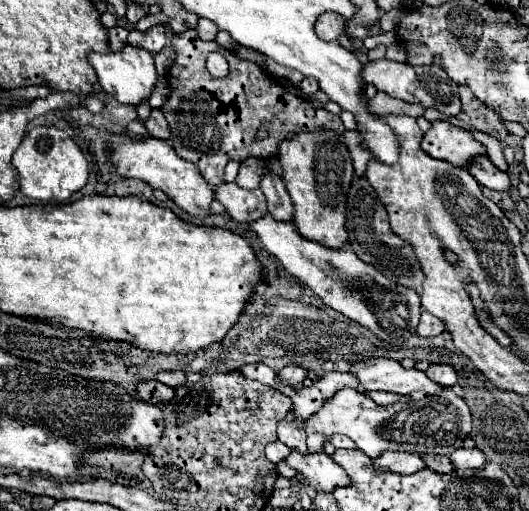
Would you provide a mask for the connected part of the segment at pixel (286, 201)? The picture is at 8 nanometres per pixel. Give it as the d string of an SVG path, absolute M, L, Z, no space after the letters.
M265 172L261 176L259 188L263 190L267 198L267 210L275 220L291 220L293 218L293 202L285 190L285 184L281 178L273 172Z

